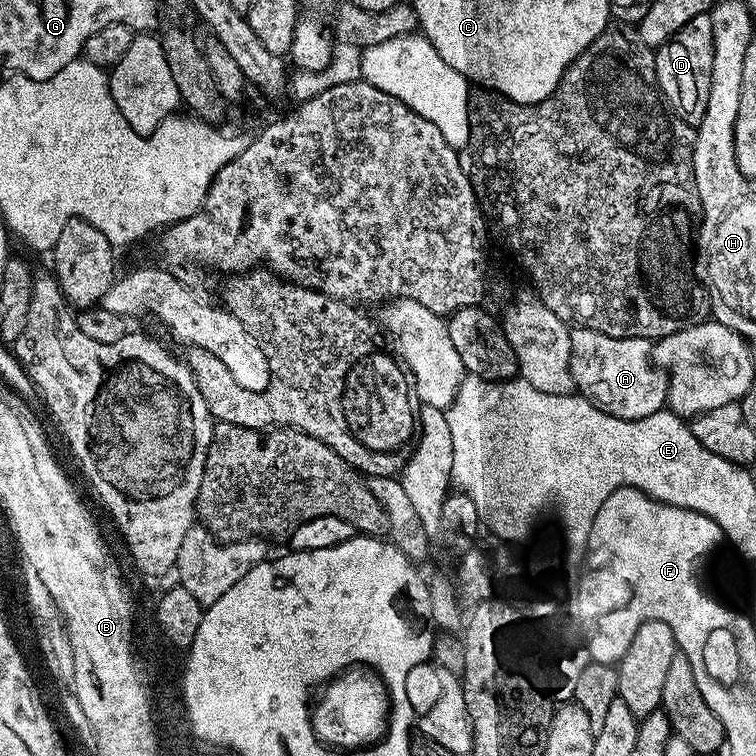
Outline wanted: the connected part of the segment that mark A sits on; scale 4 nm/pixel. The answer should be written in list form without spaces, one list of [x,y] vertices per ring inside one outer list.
[[[579,326],[571,329],[570,370],[575,391],[614,418],[637,420],[665,411],[668,374],[652,361],[653,341],[642,338],[610,338],[610,334]]]

